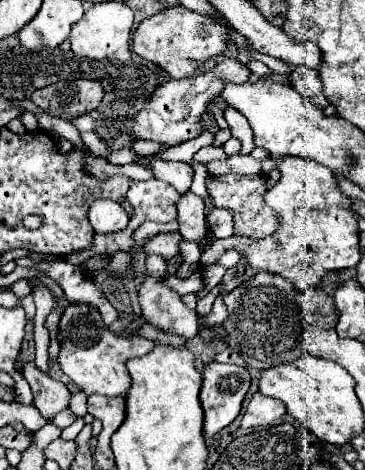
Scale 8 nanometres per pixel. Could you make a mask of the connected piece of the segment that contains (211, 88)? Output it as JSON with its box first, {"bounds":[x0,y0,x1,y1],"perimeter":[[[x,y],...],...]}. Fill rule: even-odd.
{"bounds":[121,58,249,144],"perimeter":[[[225,58],[223,62],[215,64],[211,70],[201,72],[199,76],[185,78],[185,80],[167,80],[155,88],[153,96],[147,100],[145,108],[135,116],[131,126],[121,126],[123,130],[131,132],[139,140],[155,140],[163,144],[181,144],[201,134],[199,130],[199,116],[207,110],[209,102],[217,98],[217,92],[225,88],[225,84],[247,82],[249,80],[247,66],[235,58]]]}

